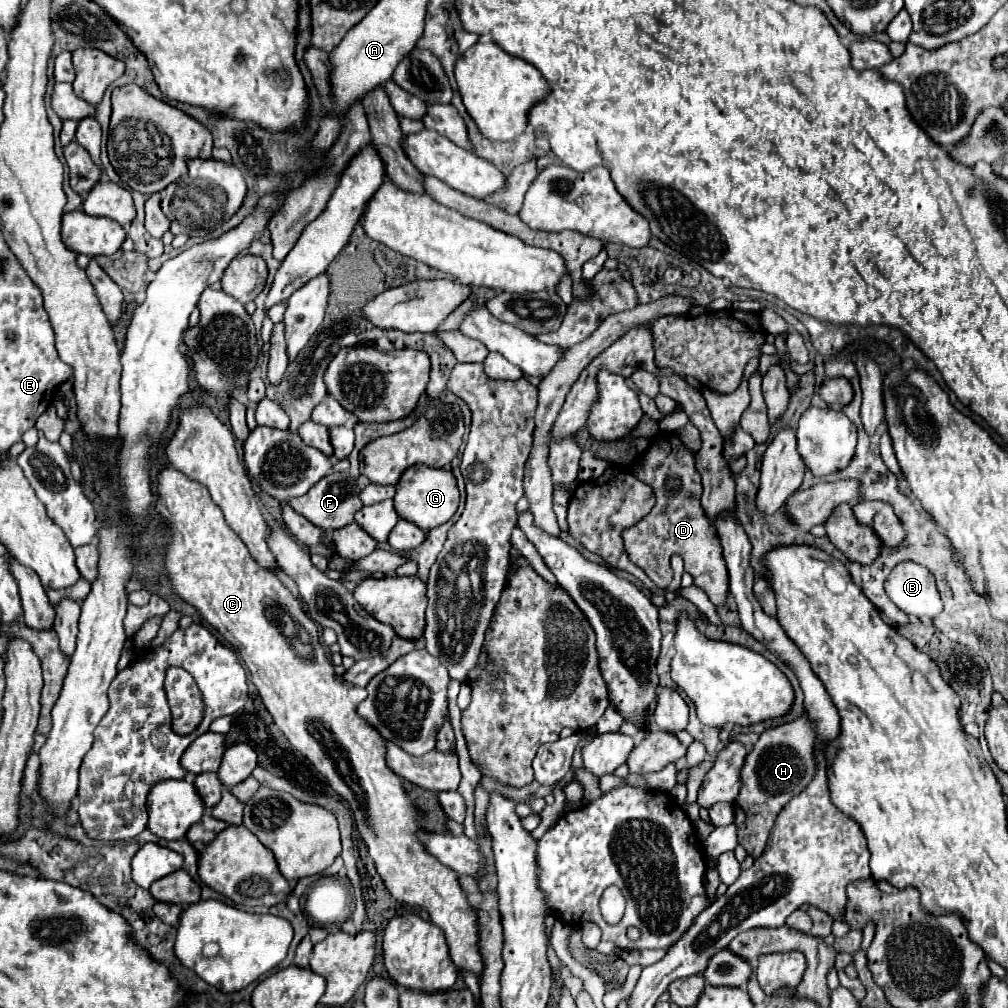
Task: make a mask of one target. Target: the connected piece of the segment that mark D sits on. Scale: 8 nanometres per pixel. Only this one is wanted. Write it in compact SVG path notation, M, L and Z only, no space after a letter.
M660 432L650 444L648 452L644 452L640 458L634 474L654 490L656 506L644 520L622 532L630 562L640 566L648 578L663 589L671 582L670 559L672 555L679 554L684 560L686 572L694 576L694 584L708 594L714 606L724 606L730 594L728 570L722 558L722 546L716 530L700 506L702 484L700 474L694 468L694 454L674 434Z

